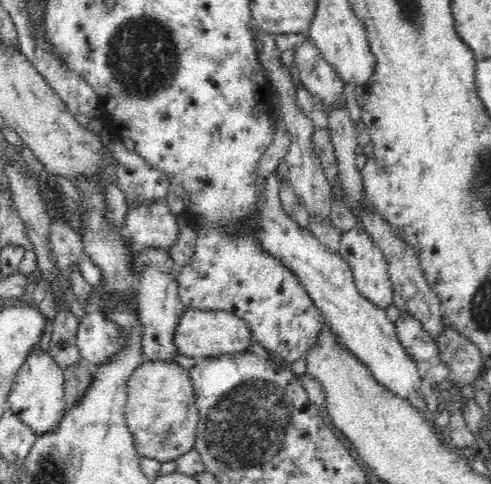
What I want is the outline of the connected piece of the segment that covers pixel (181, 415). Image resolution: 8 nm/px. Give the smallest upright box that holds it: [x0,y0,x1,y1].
[125,360,199,463]

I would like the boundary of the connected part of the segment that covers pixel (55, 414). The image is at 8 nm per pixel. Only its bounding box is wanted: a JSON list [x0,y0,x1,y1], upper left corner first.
[7,345,67,435]

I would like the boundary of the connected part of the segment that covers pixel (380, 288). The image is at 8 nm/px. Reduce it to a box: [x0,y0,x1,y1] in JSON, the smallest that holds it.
[337,225,394,310]

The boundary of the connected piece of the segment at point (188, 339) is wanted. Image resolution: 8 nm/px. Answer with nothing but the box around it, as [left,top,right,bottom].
[174,309,252,360]

